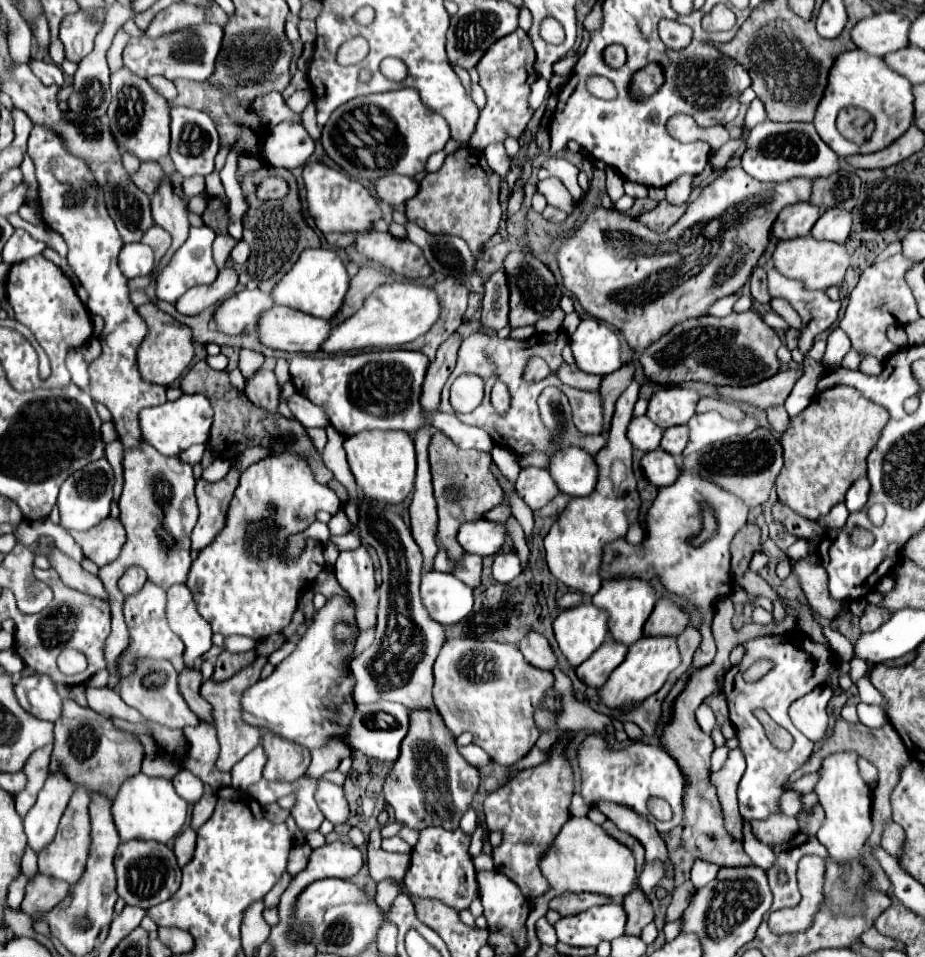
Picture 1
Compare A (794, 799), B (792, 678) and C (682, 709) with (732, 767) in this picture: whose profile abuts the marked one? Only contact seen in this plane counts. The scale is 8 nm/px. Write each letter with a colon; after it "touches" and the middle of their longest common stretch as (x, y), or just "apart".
A: apart
B: touches (739, 781)
C: touches (723, 817)

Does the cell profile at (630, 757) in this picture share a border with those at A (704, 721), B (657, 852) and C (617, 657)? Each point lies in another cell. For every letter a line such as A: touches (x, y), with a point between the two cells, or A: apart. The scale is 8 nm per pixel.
A: apart
B: touches (633, 810)
C: apart

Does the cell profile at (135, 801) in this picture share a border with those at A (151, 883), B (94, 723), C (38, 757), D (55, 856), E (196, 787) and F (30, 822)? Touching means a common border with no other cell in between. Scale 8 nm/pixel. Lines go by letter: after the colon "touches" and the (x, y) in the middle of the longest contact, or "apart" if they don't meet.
A: touches (144, 840)
B: touches (123, 782)
C: apart
D: apart
E: touches (178, 794)
F: apart

